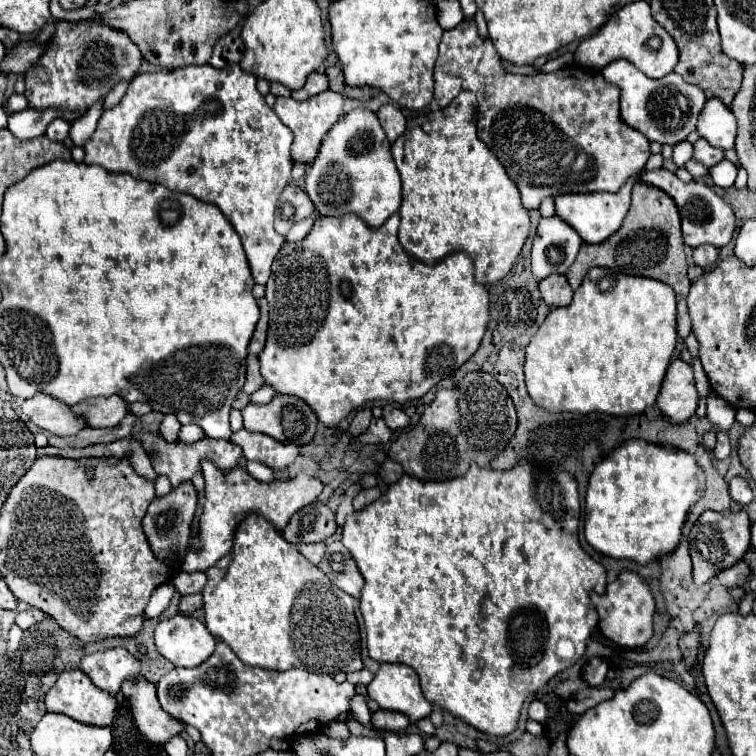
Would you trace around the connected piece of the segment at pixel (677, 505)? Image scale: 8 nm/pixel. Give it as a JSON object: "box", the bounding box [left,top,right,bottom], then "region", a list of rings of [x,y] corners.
{"box":[584,441,706,565],"region":[[[626,441],[618,449],[610,451],[592,471],[588,493],[586,493],[586,521],[584,535],[586,541],[600,553],[614,559],[630,559],[640,565],[658,559],[674,551],[682,537],[682,525],[690,507],[704,495],[706,475],[694,461],[692,453],[682,449],[666,449],[662,445],[646,441]]]}

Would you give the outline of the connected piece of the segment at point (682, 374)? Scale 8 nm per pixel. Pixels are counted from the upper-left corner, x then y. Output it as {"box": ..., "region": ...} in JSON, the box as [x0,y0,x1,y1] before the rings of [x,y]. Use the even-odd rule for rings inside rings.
{"box":[656,359,698,423],"region":[[[682,359],[670,363],[656,403],[672,423],[686,423],[696,413],[698,391],[688,363]]]}

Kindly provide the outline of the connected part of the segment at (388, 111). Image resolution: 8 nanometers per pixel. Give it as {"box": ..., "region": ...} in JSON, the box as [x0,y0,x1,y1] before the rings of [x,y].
{"box":[378,105,406,143],"region":[[[382,105],[378,111],[378,119],[382,123],[382,129],[386,131],[390,143],[394,143],[396,137],[400,137],[406,129],[406,117],[402,115],[402,111],[396,105]]]}

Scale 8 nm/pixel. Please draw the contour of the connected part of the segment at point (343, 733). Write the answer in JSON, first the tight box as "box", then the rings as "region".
{"box":[322,721,350,739],"region":[[[332,721],[326,729],[322,729],[322,733],[328,737],[334,737],[334,739],[348,739],[350,737],[350,731],[344,721]]]}

